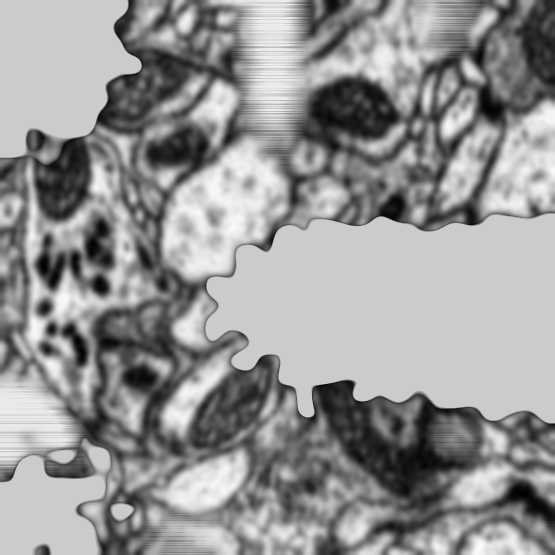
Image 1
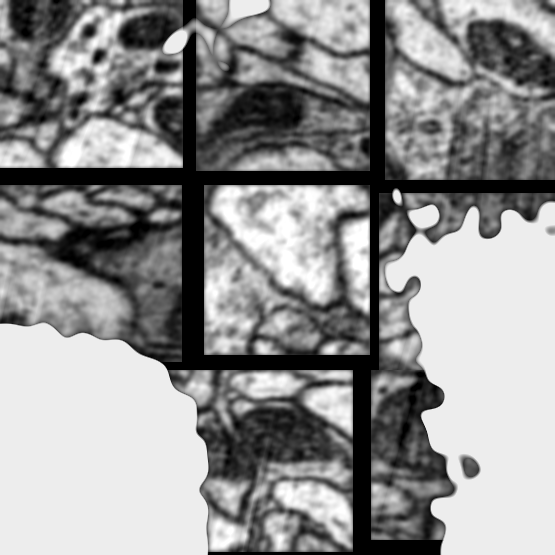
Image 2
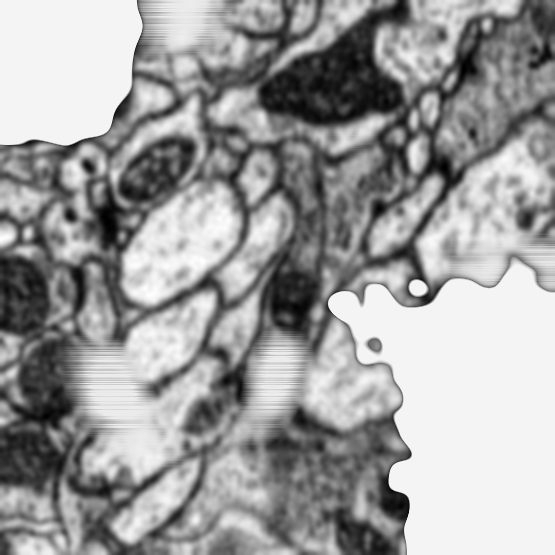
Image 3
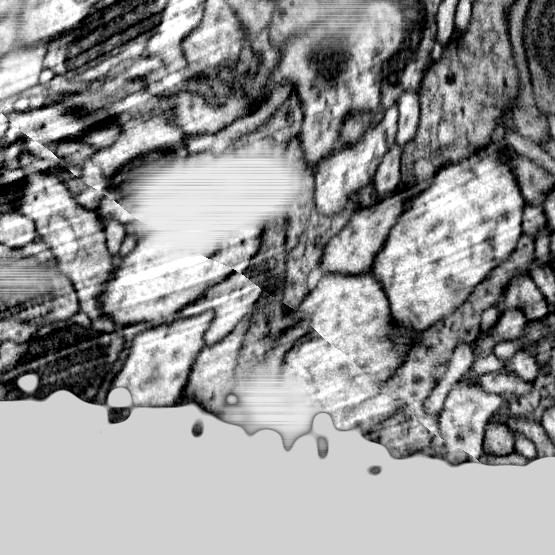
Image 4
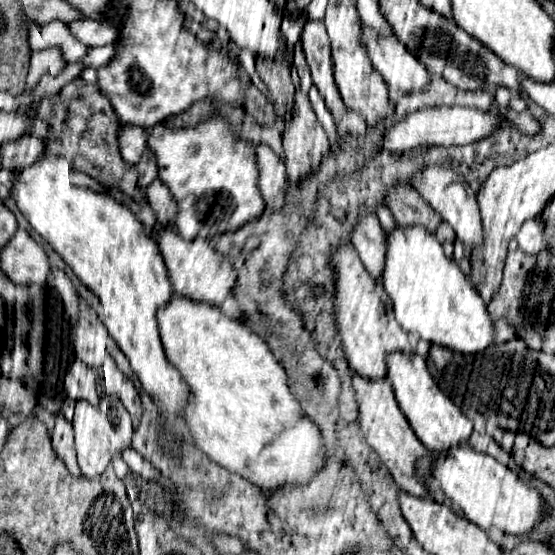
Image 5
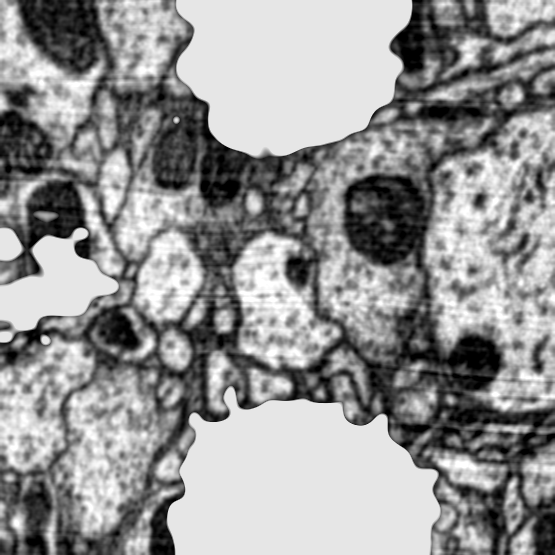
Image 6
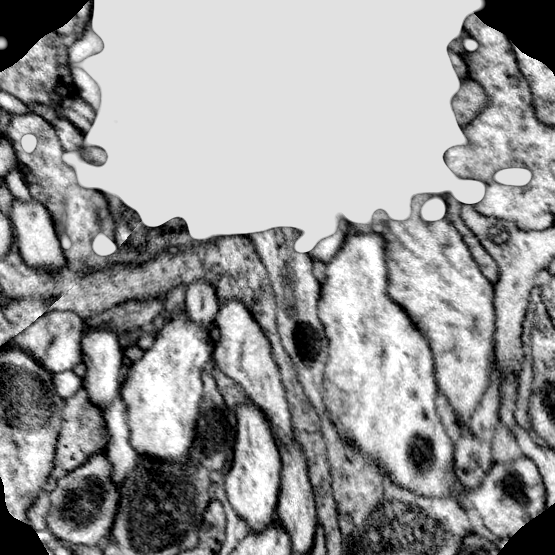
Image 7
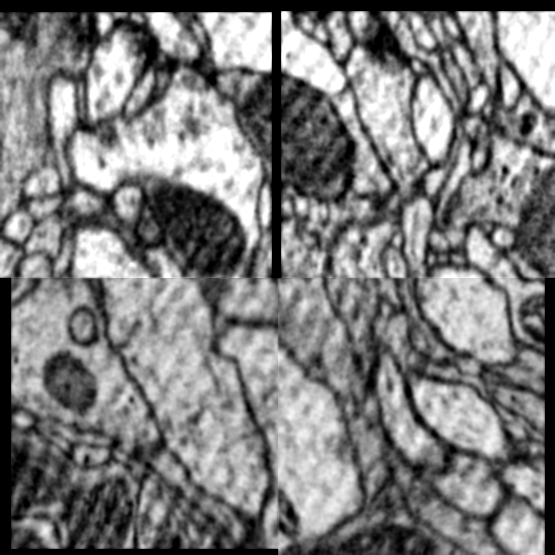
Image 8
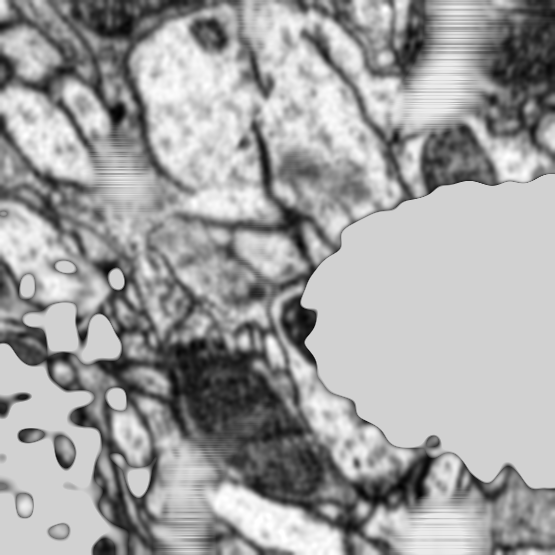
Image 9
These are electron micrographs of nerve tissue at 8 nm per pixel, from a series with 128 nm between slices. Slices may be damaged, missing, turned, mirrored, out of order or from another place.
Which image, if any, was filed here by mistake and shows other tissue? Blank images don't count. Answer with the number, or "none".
6

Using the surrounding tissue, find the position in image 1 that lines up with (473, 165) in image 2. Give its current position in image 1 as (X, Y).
(309, 485)

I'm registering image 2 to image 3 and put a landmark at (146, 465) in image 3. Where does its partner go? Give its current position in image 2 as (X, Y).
(447, 0)

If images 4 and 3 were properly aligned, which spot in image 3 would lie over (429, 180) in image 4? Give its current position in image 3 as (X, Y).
(448, 183)

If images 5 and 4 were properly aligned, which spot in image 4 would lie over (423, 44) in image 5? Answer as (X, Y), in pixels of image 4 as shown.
(129, 24)

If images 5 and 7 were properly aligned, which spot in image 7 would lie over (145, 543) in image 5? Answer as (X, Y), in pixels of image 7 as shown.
(550, 348)

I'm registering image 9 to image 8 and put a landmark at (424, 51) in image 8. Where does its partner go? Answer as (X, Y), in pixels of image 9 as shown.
(156, 535)

